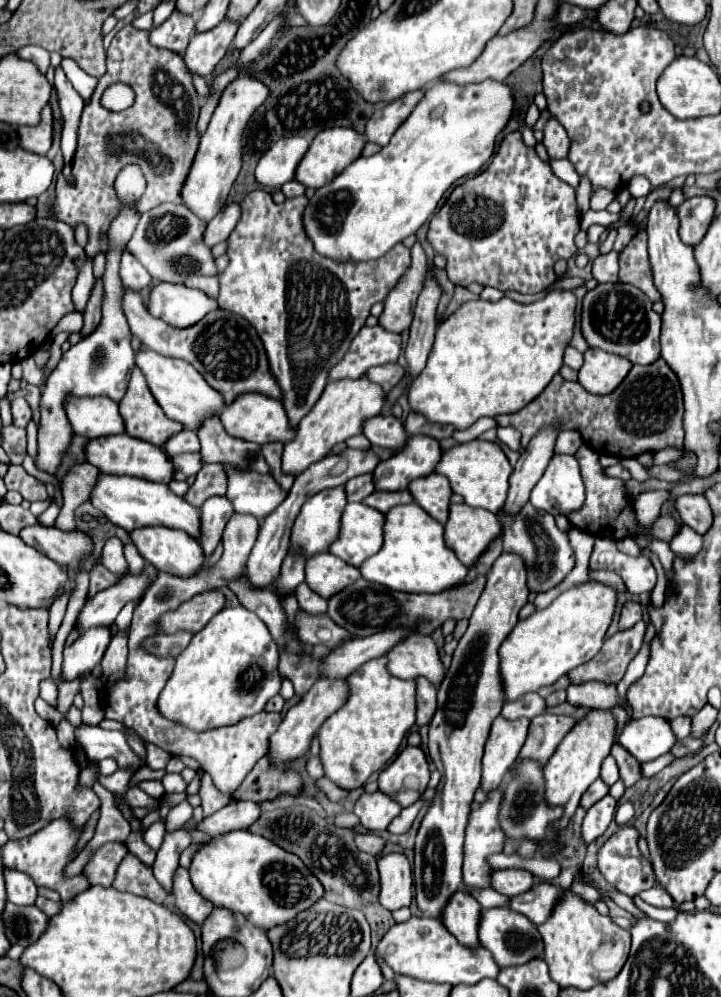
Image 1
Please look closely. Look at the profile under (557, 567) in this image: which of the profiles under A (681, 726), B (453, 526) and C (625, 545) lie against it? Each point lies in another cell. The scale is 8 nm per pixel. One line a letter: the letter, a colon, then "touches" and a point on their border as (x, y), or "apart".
A: apart
B: touches (500, 524)
C: apart

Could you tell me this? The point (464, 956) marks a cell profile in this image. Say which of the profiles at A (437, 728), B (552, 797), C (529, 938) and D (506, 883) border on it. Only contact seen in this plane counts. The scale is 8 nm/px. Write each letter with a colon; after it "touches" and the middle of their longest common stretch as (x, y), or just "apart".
A: touches (431, 916)
B: apart
C: touches (491, 955)
D: apart

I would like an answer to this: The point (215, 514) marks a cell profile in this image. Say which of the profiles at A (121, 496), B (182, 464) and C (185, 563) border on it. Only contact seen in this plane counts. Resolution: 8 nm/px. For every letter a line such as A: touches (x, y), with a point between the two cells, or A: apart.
A: touches (199, 522)
B: apart
C: touches (202, 549)

